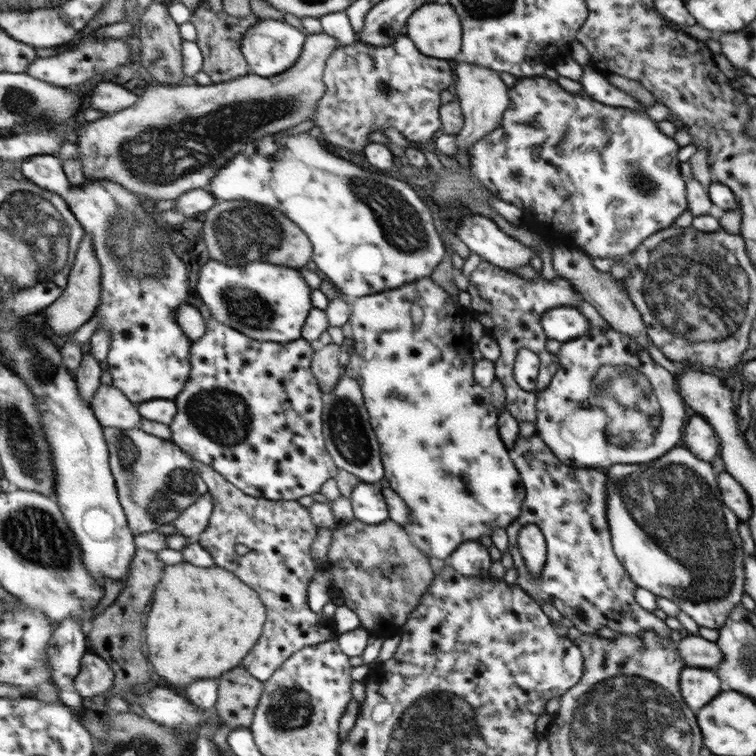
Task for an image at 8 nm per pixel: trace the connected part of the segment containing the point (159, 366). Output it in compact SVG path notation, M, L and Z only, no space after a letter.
M37 155L23 160L21 171L24 176L41 188L60 194L68 203L79 223L87 234L93 236L95 254L102 262L102 304L96 315L100 316L97 329L112 332L106 368L110 371L113 386L122 390L135 404L153 399L173 400L181 392L190 374L190 350L193 342L183 334L177 323L178 306L187 294L187 276L183 262L171 252L161 234L155 214L145 210L141 196L131 192L126 186L112 180L88 178L82 186L72 186L58 155Z

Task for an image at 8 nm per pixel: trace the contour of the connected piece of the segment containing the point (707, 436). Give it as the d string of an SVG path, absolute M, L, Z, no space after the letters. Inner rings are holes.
M691 415L682 436L685 448L703 462L711 462L717 454L716 434L711 425L699 415Z

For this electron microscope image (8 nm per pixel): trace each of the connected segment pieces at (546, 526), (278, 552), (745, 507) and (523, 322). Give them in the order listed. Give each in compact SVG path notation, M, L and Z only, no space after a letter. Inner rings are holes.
M537 434L526 438L518 436L510 449L515 466L519 466L518 474L523 474L522 484L527 486L523 518L504 528L508 538L506 548L517 568L515 584L531 597L550 602L557 612L573 623L573 627L590 635L599 636L596 630L608 626L616 633L628 635L651 630L662 639L680 636L673 633L664 620L635 602L635 583L615 558L610 543L605 516L606 476L599 470L570 467L559 462ZM525 452L531 453L531 459L525 458ZM526 524L538 526L546 541L546 561L536 579L527 570L516 543L519 529Z
M198 460L193 463L207 484L212 502L206 529L194 541L212 556L215 566L231 571L250 586L264 606L265 620L257 644L241 661L245 670L263 682L298 650L338 636L332 619L313 612L306 601L307 585L315 574L310 557L310 546L316 537L315 525L308 510L301 508L297 500L274 501L247 496L210 466Z
M724 470L717 474L718 490L722 495L722 503L740 521L747 521L751 514L749 497L736 480Z
M483 260L471 272L469 279L470 286L466 288L470 296L468 312L474 320L480 322L484 330L483 334L496 340L497 348L499 348L499 357L494 362L494 370L496 379L499 380L505 392L505 408L518 423L533 423L536 420L539 393L550 384L560 365L558 356L545 350L545 342L548 338L541 325L543 314L556 306L575 307L578 299L582 299L581 295L561 276L545 280L538 275L533 280L523 280L523 278L505 272L505 270ZM523 348L538 357L538 373L534 382L535 388L532 391L519 388L513 378L514 358L517 351Z

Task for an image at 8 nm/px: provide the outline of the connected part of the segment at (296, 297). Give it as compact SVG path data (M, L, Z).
M209 258L199 270L197 293L210 315L255 342L287 344L298 340L312 303L309 302L309 288L299 272L257 261L243 266L225 264Z

